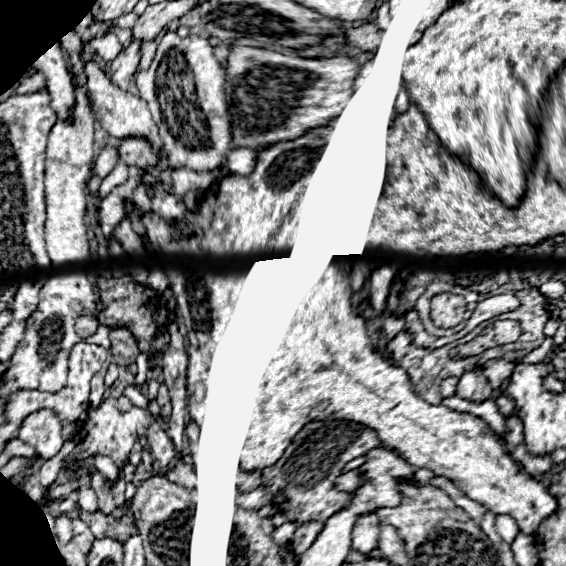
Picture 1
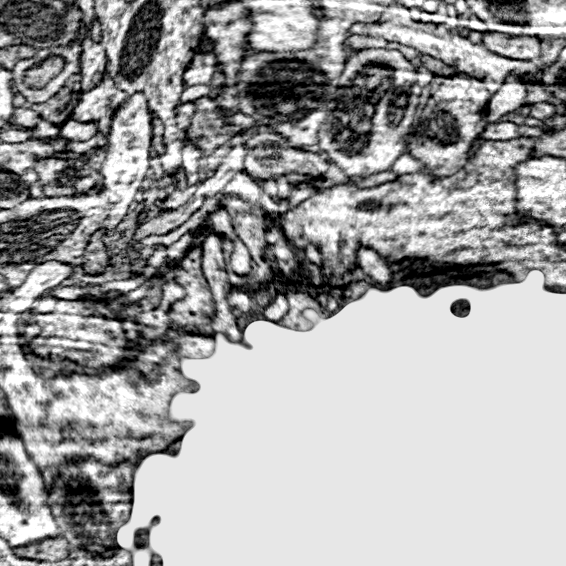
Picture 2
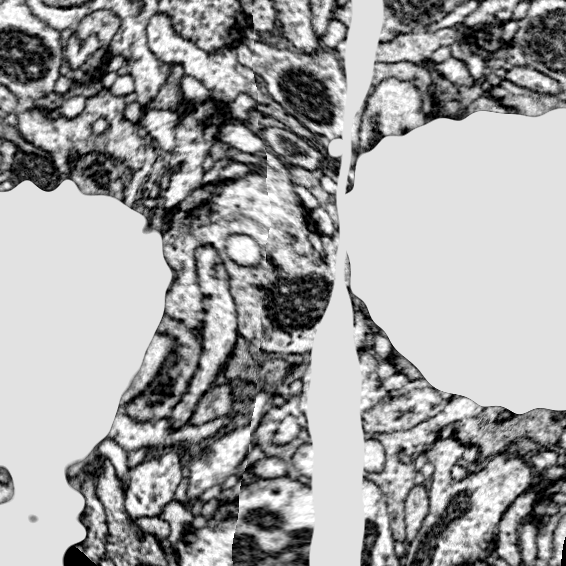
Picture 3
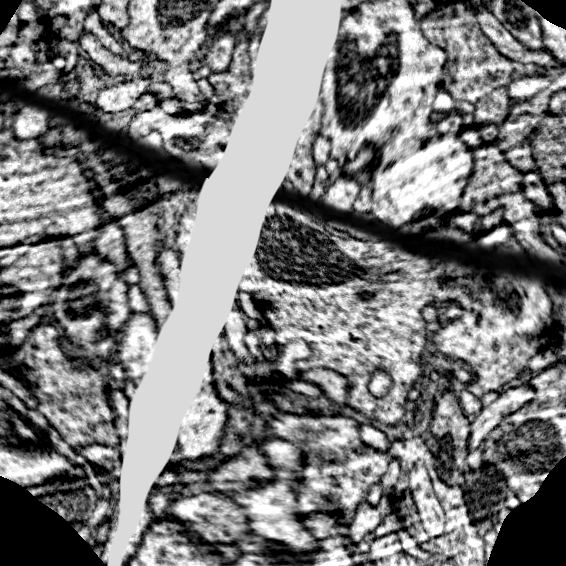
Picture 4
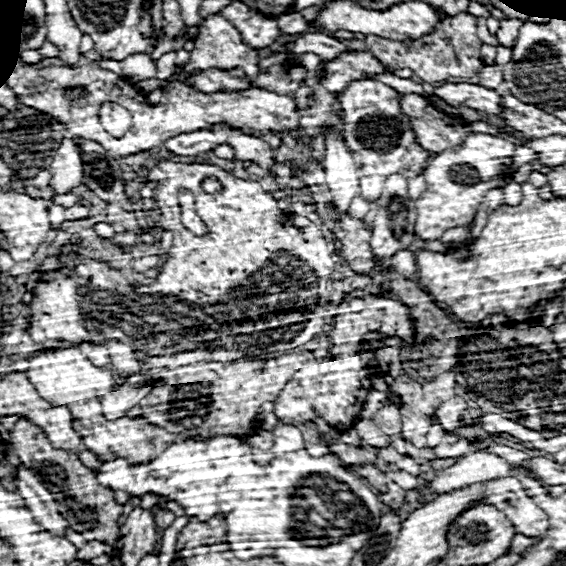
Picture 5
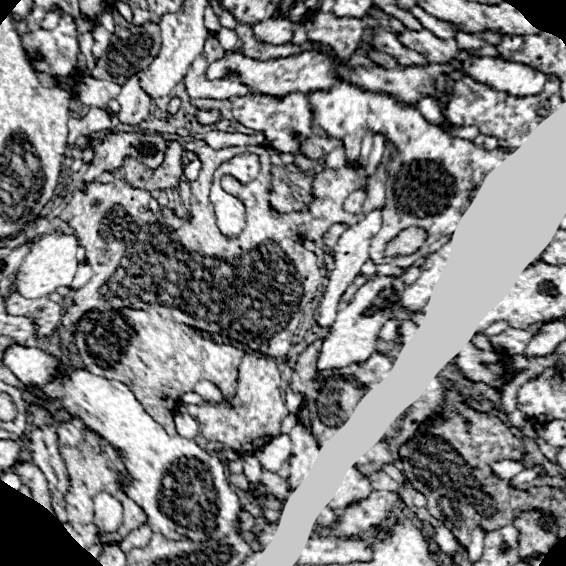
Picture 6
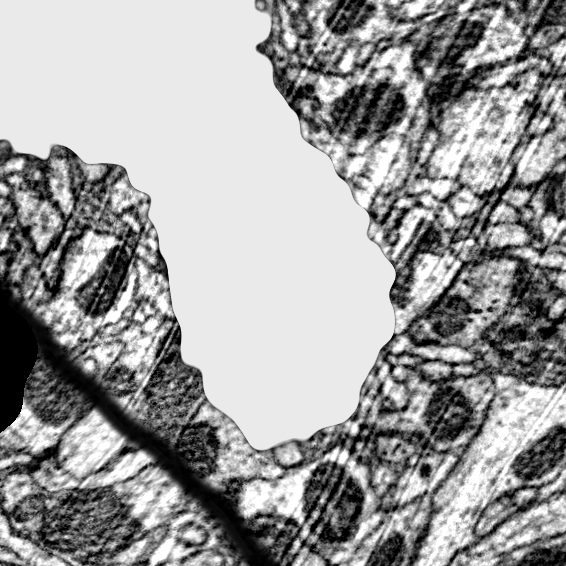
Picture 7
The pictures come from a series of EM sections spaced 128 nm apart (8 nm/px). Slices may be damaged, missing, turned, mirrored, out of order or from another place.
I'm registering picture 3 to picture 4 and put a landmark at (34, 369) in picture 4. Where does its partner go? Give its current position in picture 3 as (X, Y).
(432, 106)

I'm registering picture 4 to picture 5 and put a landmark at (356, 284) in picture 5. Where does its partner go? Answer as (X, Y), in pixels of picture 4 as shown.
(154, 199)

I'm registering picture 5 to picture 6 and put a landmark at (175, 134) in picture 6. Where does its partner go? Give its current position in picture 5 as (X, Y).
(125, 193)

